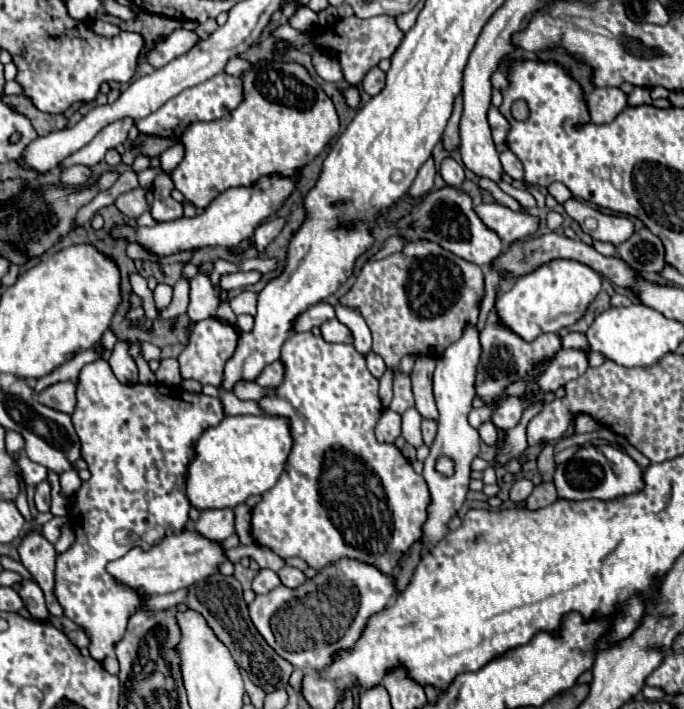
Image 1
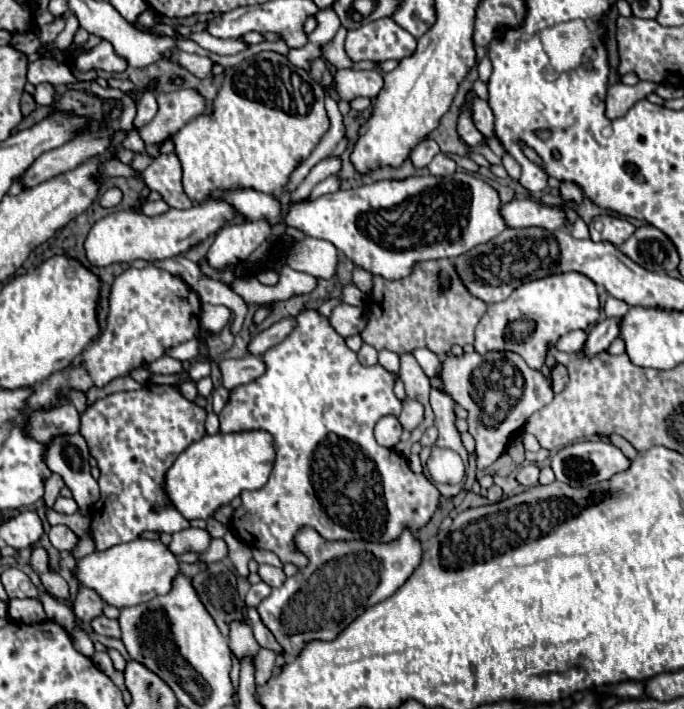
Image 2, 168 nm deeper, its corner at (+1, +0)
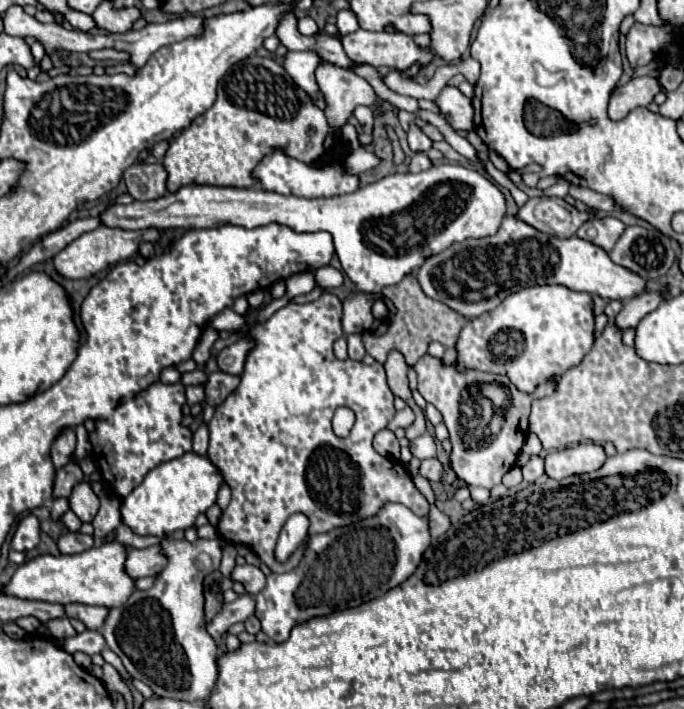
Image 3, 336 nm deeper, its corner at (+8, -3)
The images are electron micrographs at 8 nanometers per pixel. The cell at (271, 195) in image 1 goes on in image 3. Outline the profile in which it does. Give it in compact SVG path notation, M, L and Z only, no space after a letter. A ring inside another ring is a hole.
M101 224L97 230L85 232L77 240L73 240L65 250L61 250L53 260L59 274L65 278L89 278L101 270L107 270L115 266L117 262L125 262L133 258L139 252L141 242L159 242L161 230L157 228L145 228L145 230L125 230L125 228L111 228Z

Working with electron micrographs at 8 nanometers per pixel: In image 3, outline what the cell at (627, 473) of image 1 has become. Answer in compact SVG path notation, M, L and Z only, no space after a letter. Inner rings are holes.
M587 442L573 448L549 452L545 456L545 474L553 480L563 480L567 476L579 476L599 470L607 460L603 446Z

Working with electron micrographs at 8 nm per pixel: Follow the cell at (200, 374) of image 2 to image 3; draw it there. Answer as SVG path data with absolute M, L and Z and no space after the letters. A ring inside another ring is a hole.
M205 384L187 386L187 388L185 388L185 394L187 394L187 402L189 402L189 404L203 402L203 398L205 398Z

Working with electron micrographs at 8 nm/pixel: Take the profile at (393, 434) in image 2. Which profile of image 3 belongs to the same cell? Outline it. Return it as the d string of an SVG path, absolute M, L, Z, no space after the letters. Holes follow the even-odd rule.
M383 428L383 430L379 430L379 432L375 434L375 438L373 438L373 448L375 448L381 456L385 456L385 458L389 458L389 460L399 460L399 442L397 442L395 434L393 434L389 428Z

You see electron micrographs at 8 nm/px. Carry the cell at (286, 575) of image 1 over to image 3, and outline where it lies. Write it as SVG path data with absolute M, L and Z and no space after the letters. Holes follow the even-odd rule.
M245 564L245 566L235 566L235 570L233 570L233 580L237 580L237 582L241 582L243 586L245 586L245 590L249 592L249 594L259 594L263 588L265 588L265 584L267 584L267 578L265 578L265 574L257 568L257 566L249 566L249 564Z

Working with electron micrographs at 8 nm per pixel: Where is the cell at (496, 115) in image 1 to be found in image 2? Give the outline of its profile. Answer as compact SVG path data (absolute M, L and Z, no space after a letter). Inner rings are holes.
M474 97L470 103L470 113L472 113L472 121L474 121L476 129L488 139L494 137L494 115L492 115L488 103Z

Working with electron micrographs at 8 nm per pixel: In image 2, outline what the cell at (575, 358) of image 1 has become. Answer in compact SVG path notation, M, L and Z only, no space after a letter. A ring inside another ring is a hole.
M612 317L612 319L606 319L602 323L596 323L588 331L588 341L584 345L584 353L588 357L592 357L600 351L606 351L618 335L620 335L620 317Z

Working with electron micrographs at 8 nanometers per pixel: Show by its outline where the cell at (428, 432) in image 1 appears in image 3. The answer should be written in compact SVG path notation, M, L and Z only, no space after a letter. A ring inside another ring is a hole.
M423 434L423 436L419 436L419 438L415 438L415 440L411 440L411 444L409 444L409 448L411 448L411 452L413 452L413 456L415 458L419 458L419 460L425 460L425 458L431 458L431 456L435 456L435 438L431 436L431 434Z

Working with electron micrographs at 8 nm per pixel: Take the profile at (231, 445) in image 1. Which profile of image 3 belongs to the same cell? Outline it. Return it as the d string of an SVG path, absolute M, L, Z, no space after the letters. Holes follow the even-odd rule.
M185 452L183 456L163 462L157 468L149 470L147 478L121 502L121 520L133 532L147 536L163 536L175 530L185 530L195 526L195 518L205 514L217 500L219 488L225 484L221 470L197 452Z

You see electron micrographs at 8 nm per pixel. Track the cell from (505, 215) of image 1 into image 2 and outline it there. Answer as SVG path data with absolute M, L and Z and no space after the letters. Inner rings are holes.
M514 199L502 205L502 215L508 227L544 227L566 229L566 211L542 205L534 199Z

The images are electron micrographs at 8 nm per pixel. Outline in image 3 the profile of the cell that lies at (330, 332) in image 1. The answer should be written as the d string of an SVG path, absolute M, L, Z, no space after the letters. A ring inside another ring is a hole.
M353 294L349 300L343 302L343 334L363 334L365 330L371 330L373 326L373 314L371 314L371 300L375 294Z

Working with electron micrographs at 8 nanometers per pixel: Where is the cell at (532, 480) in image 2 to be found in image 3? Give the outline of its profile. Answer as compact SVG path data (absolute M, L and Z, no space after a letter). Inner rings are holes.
M533 456L521 470L523 470L523 480L531 484L543 474L543 460L539 456Z

